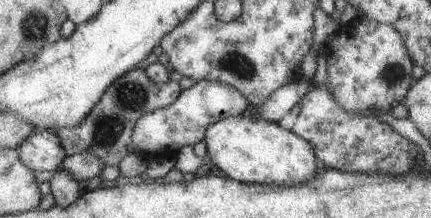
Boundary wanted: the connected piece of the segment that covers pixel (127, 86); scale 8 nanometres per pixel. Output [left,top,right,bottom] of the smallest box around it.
[56,68,181,167]

